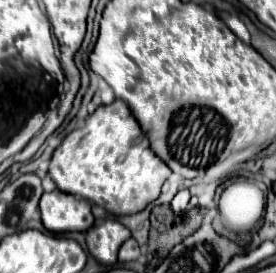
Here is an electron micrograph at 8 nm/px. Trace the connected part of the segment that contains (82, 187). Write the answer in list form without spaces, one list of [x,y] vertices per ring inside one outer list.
[[[119,98],[109,106],[99,106],[83,128],[67,134],[49,166],[49,176],[61,192],[81,196],[115,216],[137,214],[155,202],[169,174],[169,166],[149,148],[131,108]]]

